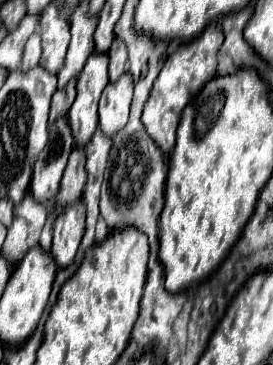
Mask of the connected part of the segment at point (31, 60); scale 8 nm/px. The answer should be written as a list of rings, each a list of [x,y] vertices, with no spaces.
[[[34,33],[26,47],[24,47],[24,55],[22,55],[22,63],[20,63],[20,69],[22,71],[28,71],[28,69],[34,69],[40,61],[40,53],[42,53],[42,47],[40,47],[40,35]]]

